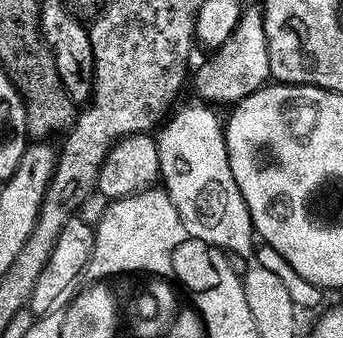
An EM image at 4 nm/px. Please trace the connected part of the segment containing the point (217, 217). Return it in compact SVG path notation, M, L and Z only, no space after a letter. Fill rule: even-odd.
M181 104L159 128L160 179L190 234L208 245L251 258L256 249L249 209L230 170L224 127L209 104Z

